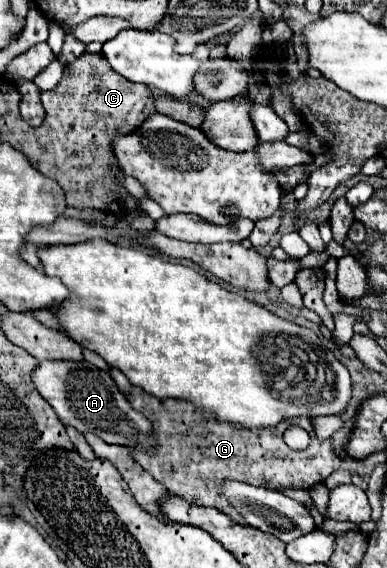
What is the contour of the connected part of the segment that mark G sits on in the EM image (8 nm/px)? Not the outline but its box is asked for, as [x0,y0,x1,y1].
[129,386,341,524]

